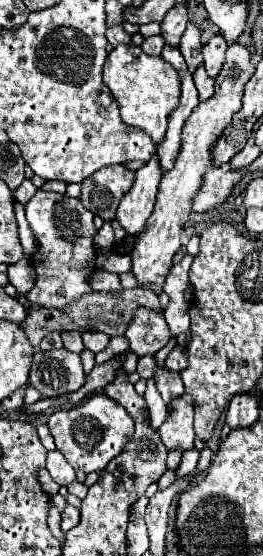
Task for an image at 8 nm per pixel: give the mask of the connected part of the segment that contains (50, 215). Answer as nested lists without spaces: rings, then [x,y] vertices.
[[[38,190],[26,204],[26,218],[38,242],[38,252],[32,258],[38,278],[26,298],[36,306],[64,308],[72,300],[90,292],[88,276],[96,270],[96,252],[92,246],[96,228],[92,224],[92,212],[76,198]]]

